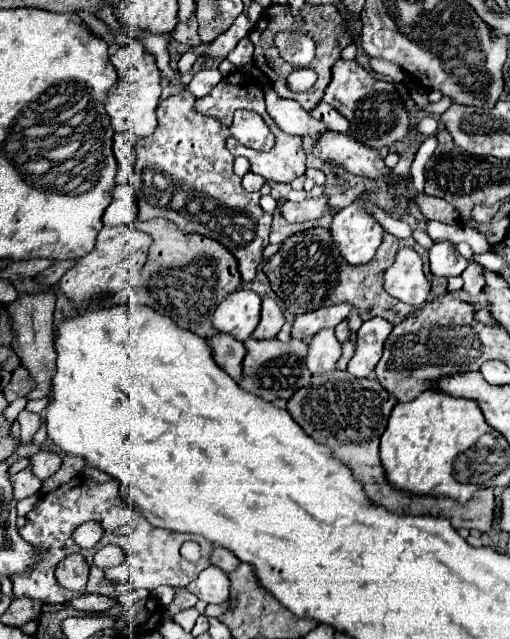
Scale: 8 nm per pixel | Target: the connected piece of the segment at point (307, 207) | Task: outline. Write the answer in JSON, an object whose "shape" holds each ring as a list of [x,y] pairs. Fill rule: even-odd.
{"shape":[[[320,194],[316,198],[304,200],[304,202],[284,202],[278,210],[282,212],[282,216],[288,222],[304,222],[304,220],[314,220],[314,218],[322,218],[324,216],[324,208],[332,210],[328,204],[328,196]]]}

